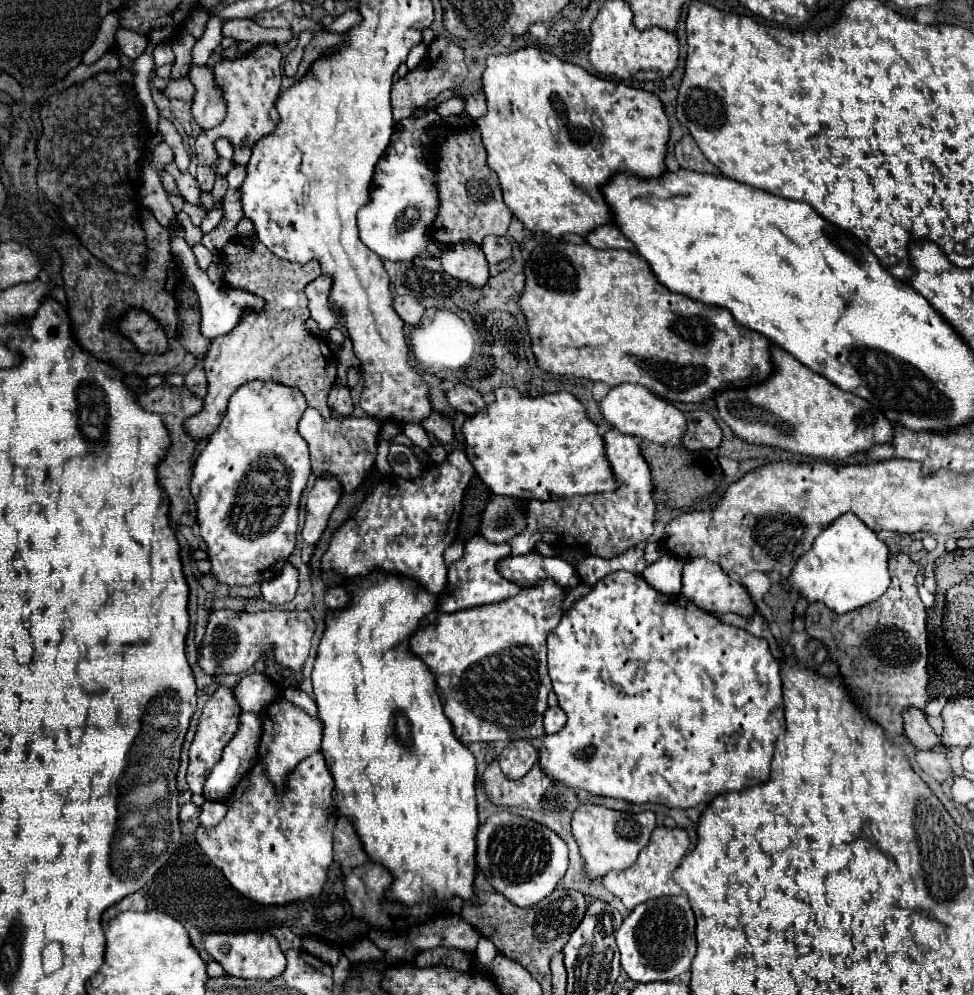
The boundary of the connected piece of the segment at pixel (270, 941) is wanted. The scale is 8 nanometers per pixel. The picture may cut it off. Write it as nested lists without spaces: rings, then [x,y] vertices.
[[[203,933],[205,951],[225,969],[227,975],[243,979],[273,979],[285,969],[285,955],[271,933]]]

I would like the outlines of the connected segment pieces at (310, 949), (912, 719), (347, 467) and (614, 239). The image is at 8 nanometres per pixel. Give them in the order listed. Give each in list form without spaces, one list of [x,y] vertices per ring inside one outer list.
[[[303,937],[303,939],[301,939],[301,947],[303,947],[307,953],[319,957],[321,961],[325,961],[325,963],[329,963],[329,965],[337,965],[337,961],[339,961],[339,957],[341,957],[341,951],[339,951],[337,947],[331,947],[331,945],[327,945],[327,943],[323,943],[323,941],[315,939],[315,937]]]
[[[907,709],[903,713],[903,721],[905,721],[905,735],[919,751],[931,751],[933,747],[943,745],[941,737],[929,727],[925,713],[921,713],[919,709]]]
[[[309,407],[299,421],[299,433],[309,443],[313,473],[317,477],[325,475],[325,473],[335,475],[347,493],[353,493],[365,481],[371,467],[375,465],[379,429],[381,429],[381,425],[379,425],[377,417],[363,415],[363,417],[323,419],[321,413],[313,407]]]
[[[601,225],[597,229],[593,229],[591,233],[585,235],[585,241],[597,249],[627,249],[627,251],[635,251],[631,247],[631,241],[627,241],[621,231],[615,225]]]

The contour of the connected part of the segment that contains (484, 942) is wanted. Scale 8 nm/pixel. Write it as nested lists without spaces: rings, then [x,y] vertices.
[[[481,937],[477,943],[477,961],[483,965],[489,965],[489,961],[495,959],[495,955],[497,955],[495,945],[487,937]]]

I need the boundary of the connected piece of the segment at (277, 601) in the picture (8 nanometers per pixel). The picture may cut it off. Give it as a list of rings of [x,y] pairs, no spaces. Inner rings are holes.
[[[287,561],[287,565],[283,567],[281,575],[271,579],[271,581],[263,581],[261,585],[261,597],[271,603],[271,605],[283,605],[289,603],[295,593],[297,593],[297,569]]]

